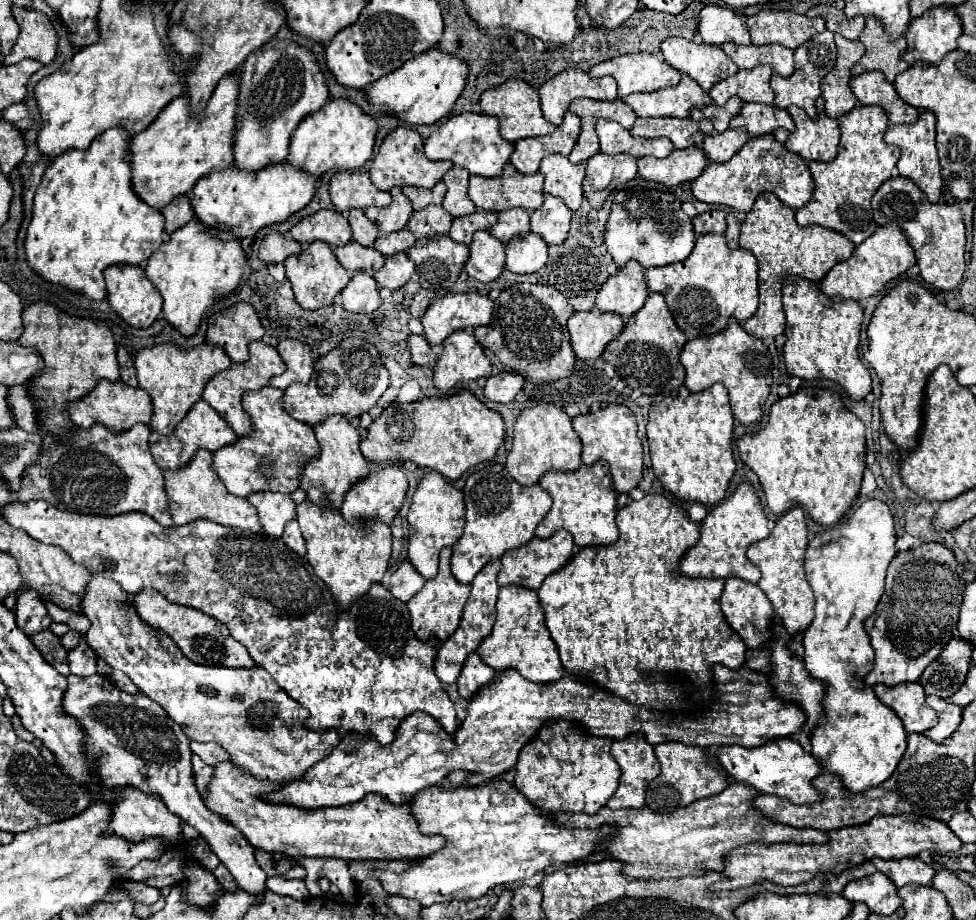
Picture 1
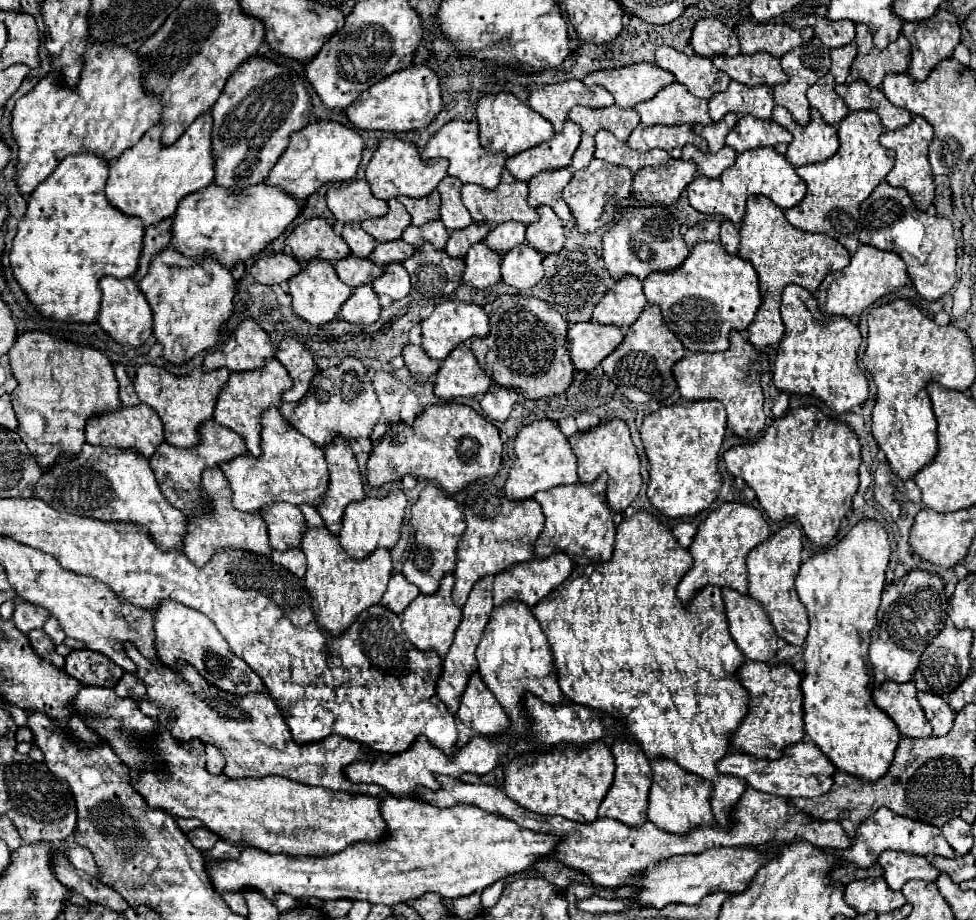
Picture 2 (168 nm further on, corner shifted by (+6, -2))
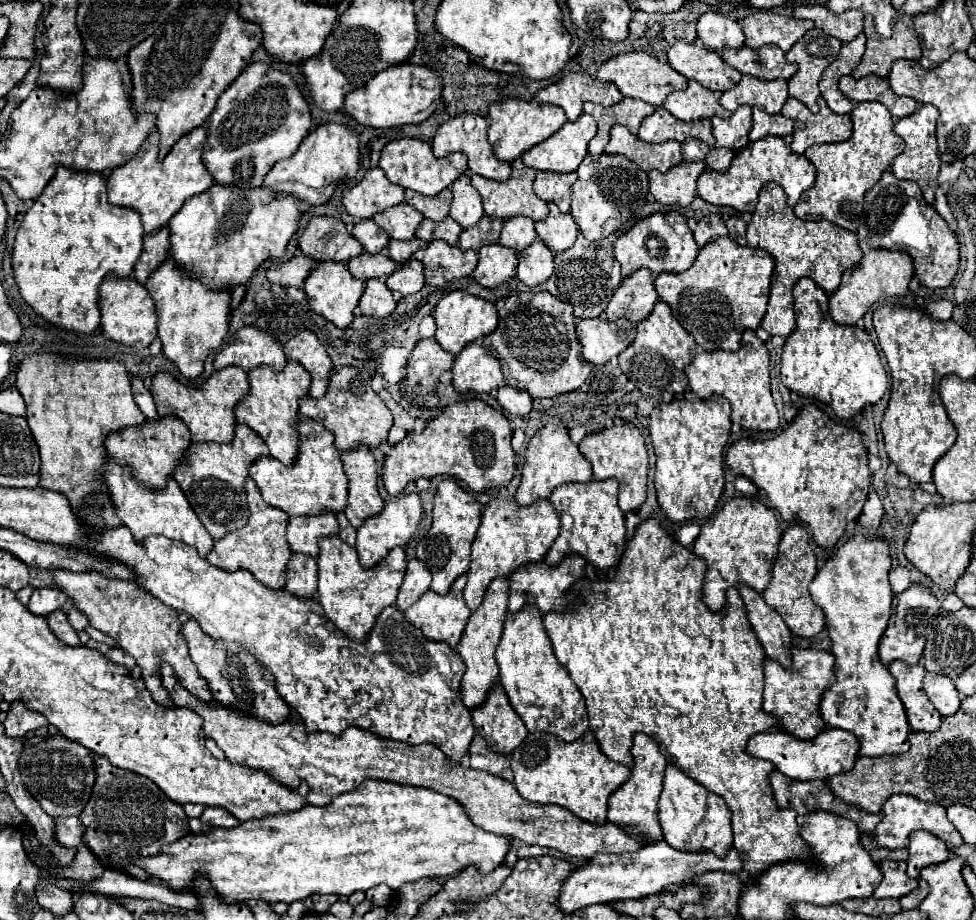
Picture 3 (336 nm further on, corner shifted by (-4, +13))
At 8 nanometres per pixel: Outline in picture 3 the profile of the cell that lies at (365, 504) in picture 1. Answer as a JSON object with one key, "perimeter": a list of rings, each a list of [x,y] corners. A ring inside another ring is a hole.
{"perimeter":[[[404,493],[404,495],[390,497],[388,501],[384,501],[384,509],[378,515],[368,517],[358,527],[356,551],[360,555],[360,563],[364,567],[372,567],[380,559],[384,559],[392,547],[406,545],[408,539],[412,537],[412,533],[416,531],[418,523],[420,523],[420,517],[422,517],[422,503],[420,503],[420,495],[418,493]]]}

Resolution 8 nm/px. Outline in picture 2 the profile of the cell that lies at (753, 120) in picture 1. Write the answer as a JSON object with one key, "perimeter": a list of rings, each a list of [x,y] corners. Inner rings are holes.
{"perimeter":[[[742,116],[732,132],[726,138],[726,144],[734,148],[736,154],[742,154],[746,150],[774,146],[778,142],[788,144],[792,140],[790,132],[782,126],[778,126],[772,120],[758,120],[754,116]]]}

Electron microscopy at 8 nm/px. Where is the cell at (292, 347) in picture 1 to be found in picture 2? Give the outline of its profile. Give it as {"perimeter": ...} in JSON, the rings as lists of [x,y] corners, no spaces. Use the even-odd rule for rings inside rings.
{"perimeter":[[[284,338],[278,346],[276,358],[280,364],[284,364],[284,368],[288,370],[288,374],[294,380],[294,388],[290,392],[284,392],[282,400],[284,402],[298,402],[310,388],[310,380],[314,378],[316,364],[312,354],[294,338]]]}

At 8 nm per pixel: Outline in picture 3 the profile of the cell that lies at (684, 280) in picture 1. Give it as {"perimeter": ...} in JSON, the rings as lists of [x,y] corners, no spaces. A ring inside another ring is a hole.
{"perimeter":[[[716,237],[708,241],[698,257],[696,263],[684,271],[684,273],[660,273],[654,281],[656,293],[660,295],[662,301],[666,301],[672,309],[672,315],[680,321],[680,325],[694,335],[696,343],[704,351],[714,351],[714,349],[724,349],[724,351],[736,351],[740,337],[744,329],[756,329],[766,313],[766,303],[768,303],[768,293],[770,293],[770,279],[774,271],[774,261],[768,251],[754,249],[750,245],[740,247],[734,239],[726,237]]]}

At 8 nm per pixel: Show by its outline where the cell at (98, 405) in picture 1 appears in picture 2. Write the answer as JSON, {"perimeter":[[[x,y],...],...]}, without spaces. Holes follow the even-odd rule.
{"perimeter":[[[146,404],[122,408],[118,412],[110,412],[104,416],[94,416],[86,424],[86,442],[92,446],[112,446],[120,450],[136,450],[144,458],[152,458],[156,448],[164,442],[164,428],[158,414]]]}

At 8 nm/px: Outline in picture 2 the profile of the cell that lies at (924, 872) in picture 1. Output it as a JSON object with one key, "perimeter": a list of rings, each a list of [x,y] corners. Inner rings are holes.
{"perimeter":[[[884,852],[878,858],[878,864],[886,870],[884,878],[892,890],[902,890],[908,880],[926,880],[932,882],[940,872],[924,856],[910,856],[908,852]]]}

